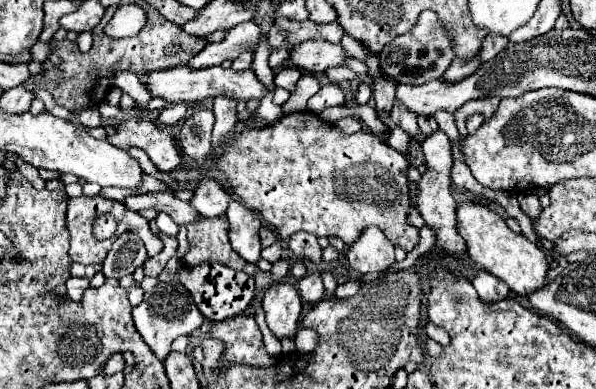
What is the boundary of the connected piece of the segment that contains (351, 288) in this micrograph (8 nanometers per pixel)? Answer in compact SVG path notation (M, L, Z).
M349 281L344 284L337 286L335 294L339 299L349 298L359 292L361 287L361 282L359 281Z

